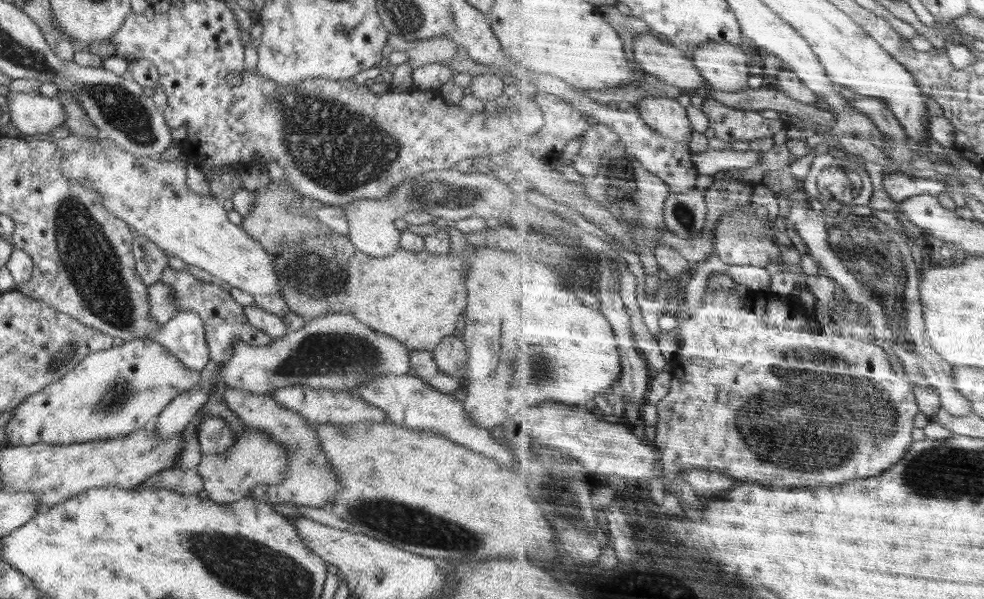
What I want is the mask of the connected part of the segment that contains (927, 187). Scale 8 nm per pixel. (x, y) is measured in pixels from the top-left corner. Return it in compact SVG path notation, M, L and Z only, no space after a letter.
M904 172L883 177L883 182L885 182L884 185L889 196L897 202L923 194L933 194L939 197L942 193L948 192L946 191L946 184L940 180L920 178L920 176L912 176Z

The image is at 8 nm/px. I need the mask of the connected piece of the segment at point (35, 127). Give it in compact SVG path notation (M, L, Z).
M32 93L8 94L11 124L22 136L48 134L53 128L65 124L65 110L58 98L36 96Z

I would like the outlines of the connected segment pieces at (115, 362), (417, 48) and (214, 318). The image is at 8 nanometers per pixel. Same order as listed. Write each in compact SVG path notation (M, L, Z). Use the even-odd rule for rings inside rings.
M148 337L124 341L121 346L91 353L60 380L24 399L5 426L7 444L84 444L140 432L172 399L201 386L203 373L186 368L165 346Z
M390 35L387 40L388 51L404 53L409 58L412 67L421 67L429 62L446 61L458 58L459 46L451 38L436 36L428 40L409 41L405 38Z
M169 266L162 271L160 281L166 282L167 287L172 288L177 311L192 311L202 320L210 360L217 365L230 361L237 340L252 346L266 346L273 341L270 336L248 323L244 308L237 304L231 294L223 290L217 281L206 283L196 279L186 268L175 270Z

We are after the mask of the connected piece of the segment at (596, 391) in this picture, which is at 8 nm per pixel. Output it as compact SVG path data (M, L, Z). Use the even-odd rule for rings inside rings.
M489 244L484 249L476 249L467 258L467 264L469 265L465 268L465 286L466 294L468 294L468 304L464 310L464 316L468 318L468 322L466 322L466 328L462 333L459 333L459 336L465 343L468 356L467 374L465 376L468 381L468 386L466 386L468 392L466 392L466 400L464 400L463 405L464 410L476 427L496 431L512 415L522 412L522 409L528 409L528 412L530 412L534 407L546 401L558 401L564 404L584 407L588 400L595 400L598 395L606 395L608 390L620 385L620 378L624 370L624 360L622 353L620 353L620 344L616 334L614 334L614 327L612 327L606 315L598 310L588 308L582 302L564 302L564 304L554 302L554 300L562 300L560 294L558 294L558 288L560 288L558 286L558 276L562 273L558 269L544 264L542 261L537 261L530 255L527 257L517 255L515 250L508 244L506 246Z

